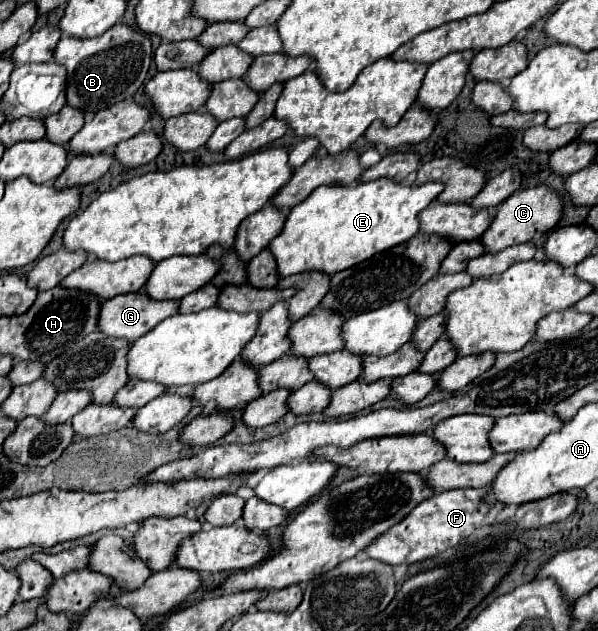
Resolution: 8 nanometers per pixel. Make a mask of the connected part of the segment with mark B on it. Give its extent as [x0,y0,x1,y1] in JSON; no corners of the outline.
[54,25,152,115]

